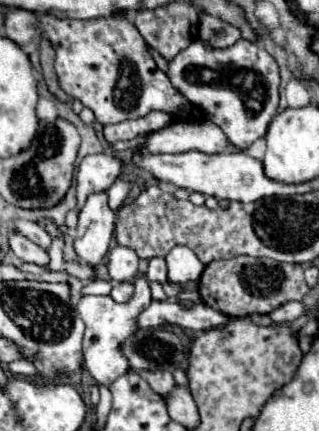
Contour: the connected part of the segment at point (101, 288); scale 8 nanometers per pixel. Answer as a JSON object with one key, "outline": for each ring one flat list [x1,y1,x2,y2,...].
{"outline":[[93,280,93,282,85,284,83,294,105,294,105,296,107,296,107,294,111,292,111,288,113,288,111,282,105,282,105,280]]}

